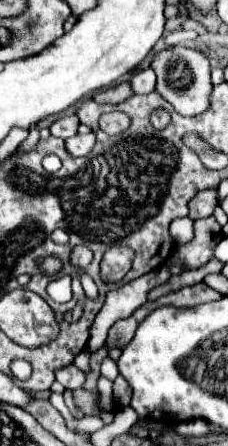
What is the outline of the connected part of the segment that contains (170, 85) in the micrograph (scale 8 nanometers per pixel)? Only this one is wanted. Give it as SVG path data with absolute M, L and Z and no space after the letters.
M176 45L170 49L162 49L154 55L154 61L150 65L158 77L156 89L166 101L180 113L180 115L196 115L202 113L208 107L208 97L212 91L210 81L210 63L204 53L198 49L190 49L184 45Z

